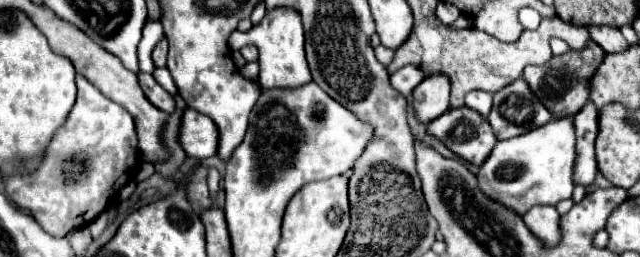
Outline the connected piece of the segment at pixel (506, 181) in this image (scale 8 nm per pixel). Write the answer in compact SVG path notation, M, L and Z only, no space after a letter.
M552 119L544 127L530 133L498 141L488 159L480 165L476 175L478 187L492 201L502 203L518 215L524 215L534 205L556 205L562 199L572 197L572 167L576 137L572 119Z

